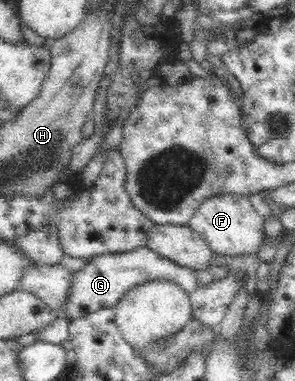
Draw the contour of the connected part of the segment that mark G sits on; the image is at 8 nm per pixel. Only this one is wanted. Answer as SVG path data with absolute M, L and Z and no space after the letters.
M136 247L132 251L122 251L122 253L98 255L85 261L86 265L71 275L70 289L67 291L66 301L60 305L61 315L66 319L78 319L84 315L98 311L104 307L114 308L118 299L140 283L154 279L170 279L177 283L190 295L202 289L195 271L189 268L182 268L178 265L160 258L157 254L149 251L148 248Z

